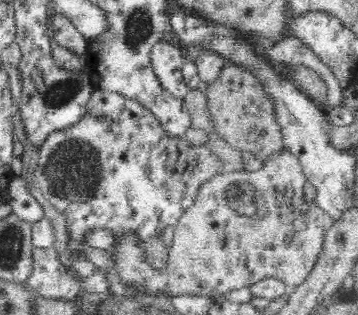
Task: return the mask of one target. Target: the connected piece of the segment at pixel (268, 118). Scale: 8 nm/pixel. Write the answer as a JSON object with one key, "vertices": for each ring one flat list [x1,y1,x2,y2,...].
{"vertices":[[224,64,207,88,207,103,213,116,214,133,235,149,249,151,265,161,271,155,288,151,282,127,275,115,274,96,267,91,263,79,245,66]]}

